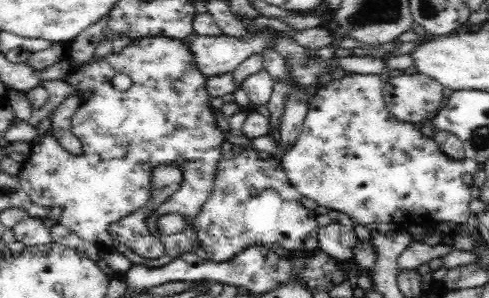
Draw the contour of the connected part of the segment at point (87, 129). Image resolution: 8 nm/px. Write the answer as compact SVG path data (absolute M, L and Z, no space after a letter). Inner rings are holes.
M165 34L135 38L121 51L112 51L100 58L93 55L85 63L72 66L62 81L74 89L73 97L80 98L72 117L71 129L80 141L82 153L73 156L65 151L53 139L51 131L45 138L34 139L17 175L31 203L44 209L59 207L62 215L59 215L57 224L71 230L82 240L93 241L96 245L107 248L114 247L135 265L160 268L183 253L194 253L200 243L195 223L200 210L213 194L217 165L222 157L221 145L227 139L226 133L217 124L215 108L211 106L211 97L207 92L207 77L199 71L191 48L183 40L168 38ZM118 73L129 75L131 79L132 85L126 91L115 90L112 85L111 79ZM159 165L176 165L181 170L183 179L179 189L163 203L159 203L159 207L149 217L145 217L149 234L163 243L165 251L165 255L159 259L146 259L133 254L131 249L120 242L111 240L111 236L107 234L107 225L129 217L150 205L153 197L152 170ZM169 213L181 215L185 222L185 229L180 231L179 236L168 237L158 232L157 219Z

